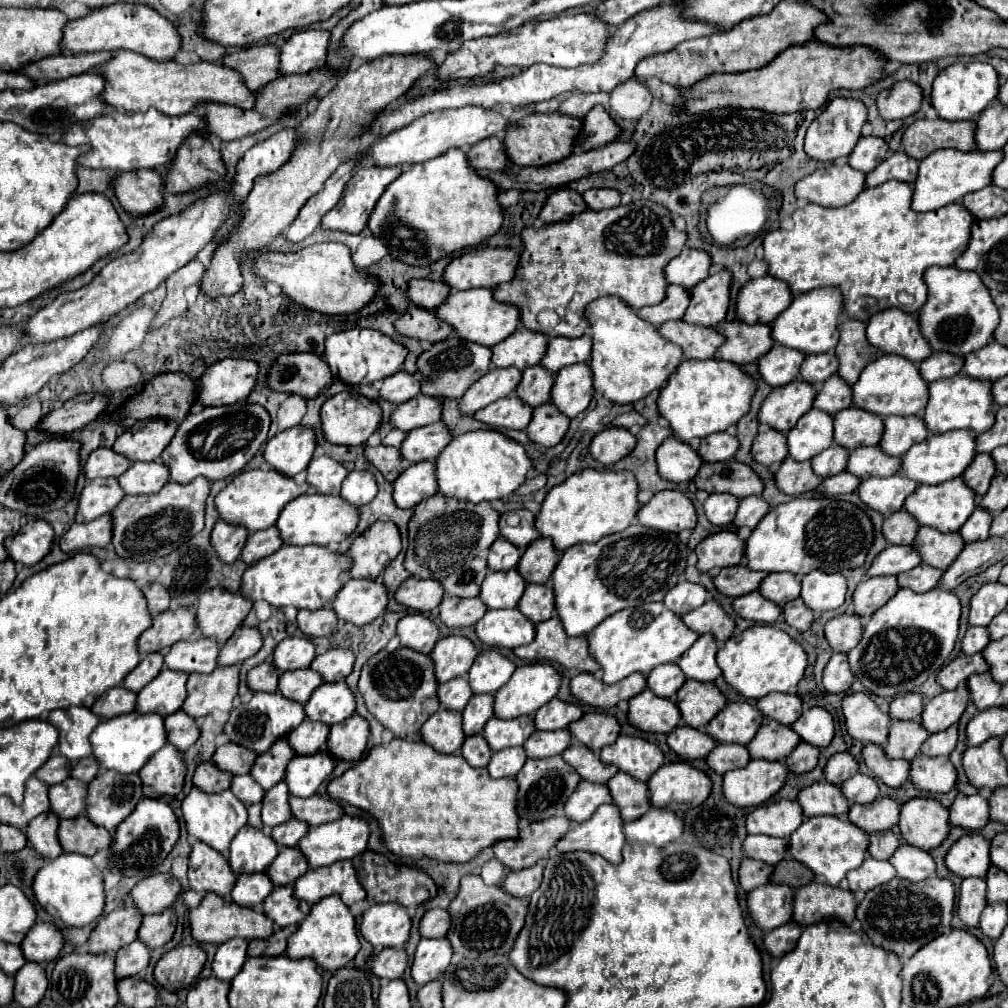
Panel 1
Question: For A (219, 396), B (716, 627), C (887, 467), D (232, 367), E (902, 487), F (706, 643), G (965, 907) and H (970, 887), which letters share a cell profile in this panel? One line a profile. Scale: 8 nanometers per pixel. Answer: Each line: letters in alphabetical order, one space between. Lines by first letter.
A D
B
C
E
F
G H

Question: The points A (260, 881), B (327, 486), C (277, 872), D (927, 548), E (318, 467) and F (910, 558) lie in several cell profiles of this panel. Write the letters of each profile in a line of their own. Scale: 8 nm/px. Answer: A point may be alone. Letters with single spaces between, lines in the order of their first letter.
A
B E
C
D
F

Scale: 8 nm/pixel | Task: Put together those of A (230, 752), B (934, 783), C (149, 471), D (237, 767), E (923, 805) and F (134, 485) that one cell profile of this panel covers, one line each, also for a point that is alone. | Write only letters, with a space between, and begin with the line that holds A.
A D
B
C F
E

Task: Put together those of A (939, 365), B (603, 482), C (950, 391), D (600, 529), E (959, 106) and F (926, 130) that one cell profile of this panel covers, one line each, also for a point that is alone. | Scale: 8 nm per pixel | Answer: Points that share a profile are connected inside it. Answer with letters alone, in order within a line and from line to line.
A
B D
C
E
F

